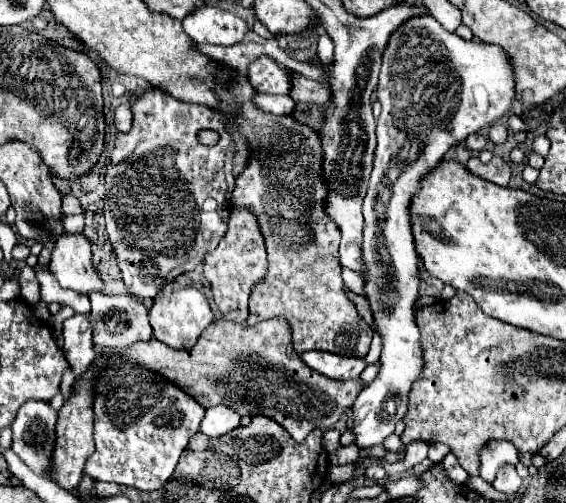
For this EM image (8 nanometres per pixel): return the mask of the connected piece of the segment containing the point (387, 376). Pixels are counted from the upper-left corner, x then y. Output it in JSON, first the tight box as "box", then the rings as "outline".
{"box":[353,17,515,449],"outline":[[[415,17],[407,21],[387,45],[383,55],[383,67],[379,75],[379,101],[383,111],[377,127],[377,149],[375,167],[369,179],[369,189],[363,199],[363,259],[367,259],[367,301],[373,307],[375,325],[383,335],[381,371],[363,393],[359,393],[353,405],[353,435],[359,449],[383,445],[385,437],[395,431],[395,423],[407,411],[407,395],[411,383],[421,371],[421,347],[419,329],[415,325],[415,299],[419,297],[419,257],[415,253],[413,231],[411,231],[411,201],[421,189],[421,181],[439,165],[441,157],[449,147],[463,141],[467,135],[477,133],[493,123],[503,121],[511,115],[515,101],[515,65],[513,59],[499,45],[489,45],[477,39],[463,39],[443,29],[433,17]]]}

